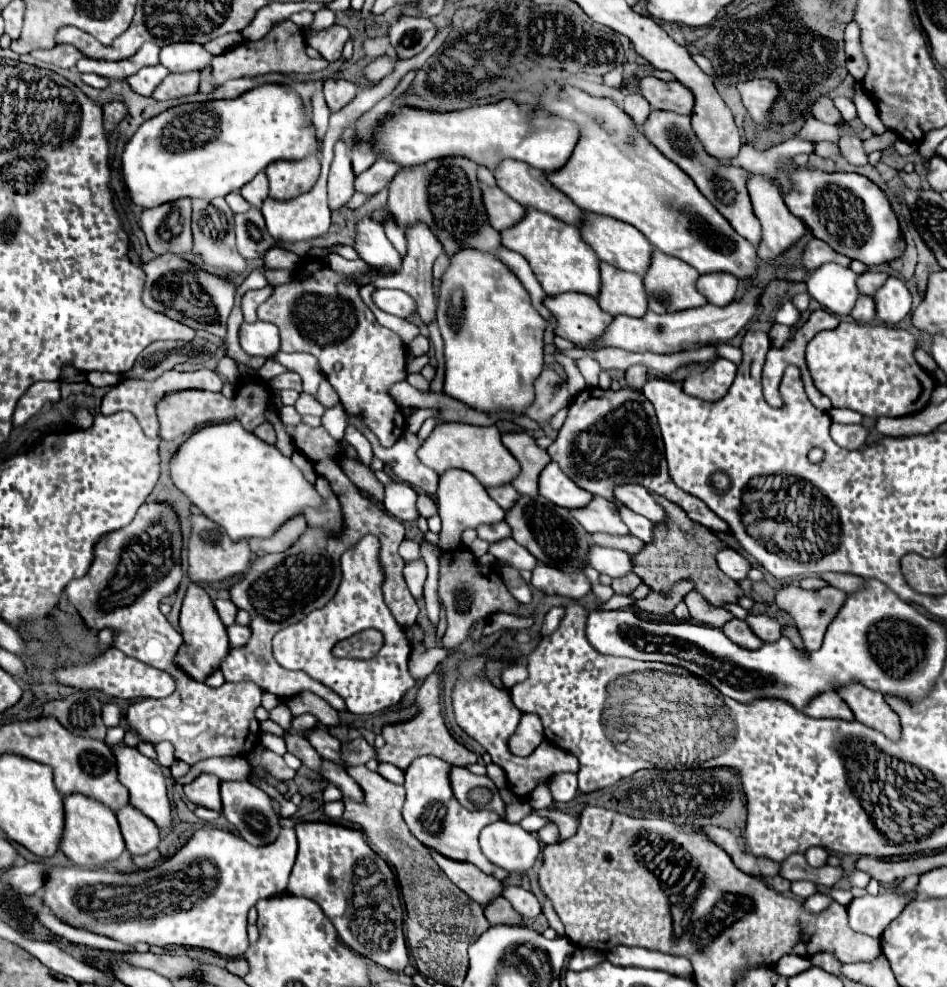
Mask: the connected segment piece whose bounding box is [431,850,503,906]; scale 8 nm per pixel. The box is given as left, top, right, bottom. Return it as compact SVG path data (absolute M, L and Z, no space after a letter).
M431 850L431 854L433 854L435 862L439 864L439 868L447 874L447 878L455 886L459 886L469 898L479 902L481 906L485 906L485 902L489 902L489 898L497 898L497 894L503 896L503 884L497 882L493 876L485 876L483 872L479 872L473 864L449 860L441 854L437 854L435 850Z

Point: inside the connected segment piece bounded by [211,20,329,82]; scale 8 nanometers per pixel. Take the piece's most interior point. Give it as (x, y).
(283, 50)

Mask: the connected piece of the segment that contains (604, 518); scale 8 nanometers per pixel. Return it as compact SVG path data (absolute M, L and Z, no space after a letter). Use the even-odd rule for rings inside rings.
M593 498L589 506L581 510L569 510L573 518L585 528L585 532L609 532L609 534L629 534L625 524L617 514L617 506L605 498Z

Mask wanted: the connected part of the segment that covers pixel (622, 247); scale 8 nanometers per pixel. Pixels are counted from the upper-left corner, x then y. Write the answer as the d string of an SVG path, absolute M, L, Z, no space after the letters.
M585 212L577 228L581 232L583 242L587 242L595 250L599 260L609 262L611 266L617 266L621 270L635 272L639 276L643 276L647 272L647 266L651 262L653 246L649 244L649 240L635 226L629 226L629 224L625 224L621 220L615 220L615 218L609 218L609 216Z

